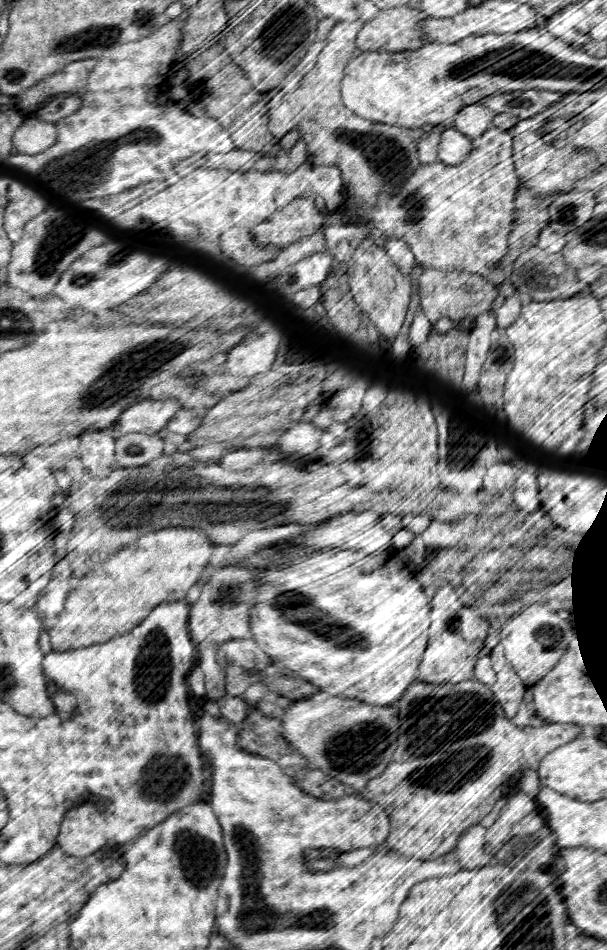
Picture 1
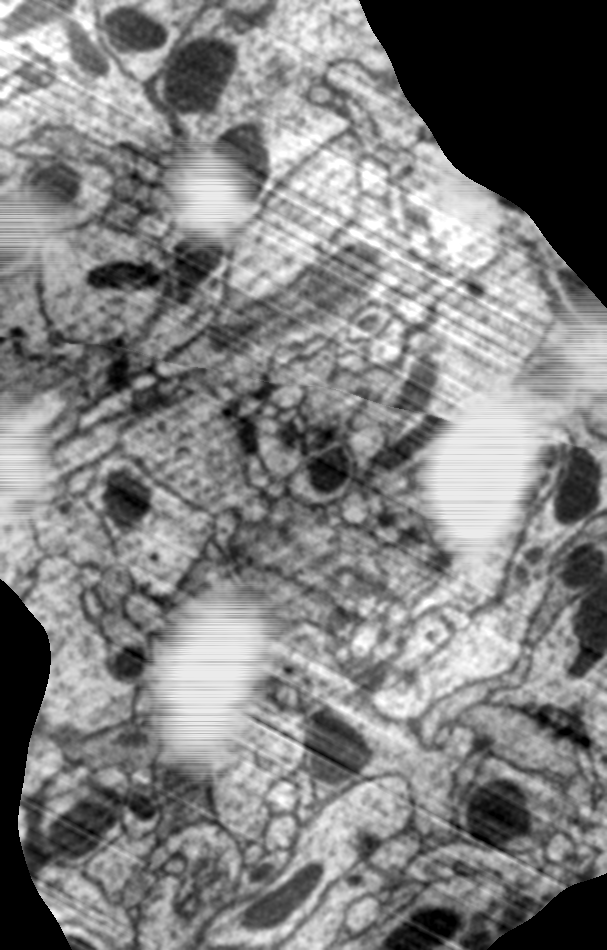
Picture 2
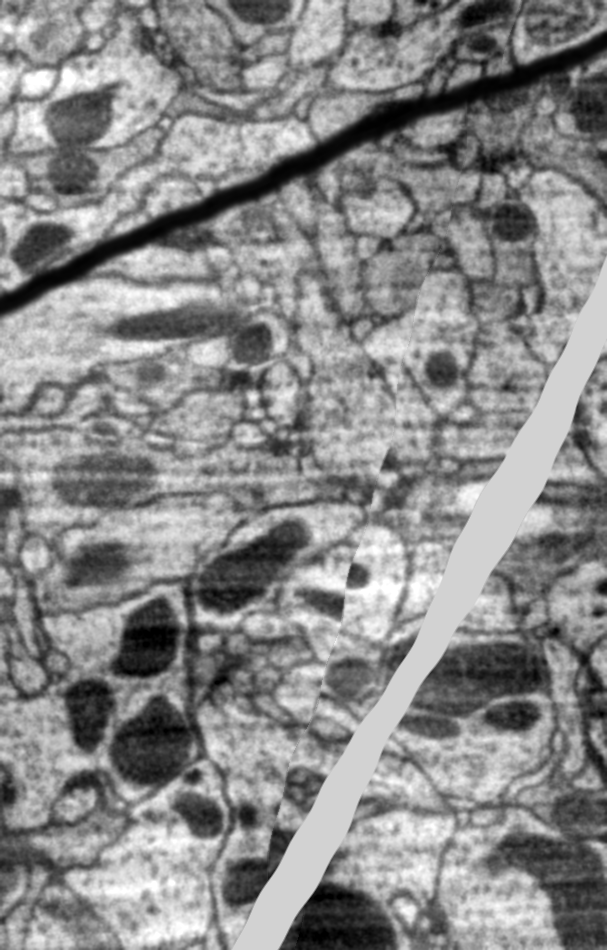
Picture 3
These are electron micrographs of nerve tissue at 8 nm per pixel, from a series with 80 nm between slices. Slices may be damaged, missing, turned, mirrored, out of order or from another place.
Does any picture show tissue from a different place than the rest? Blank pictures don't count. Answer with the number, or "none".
none

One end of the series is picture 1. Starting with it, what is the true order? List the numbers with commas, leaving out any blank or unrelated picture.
1, 2, 3

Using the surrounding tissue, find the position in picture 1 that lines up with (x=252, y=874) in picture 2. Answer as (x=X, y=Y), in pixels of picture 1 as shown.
(x=519, y=103)

